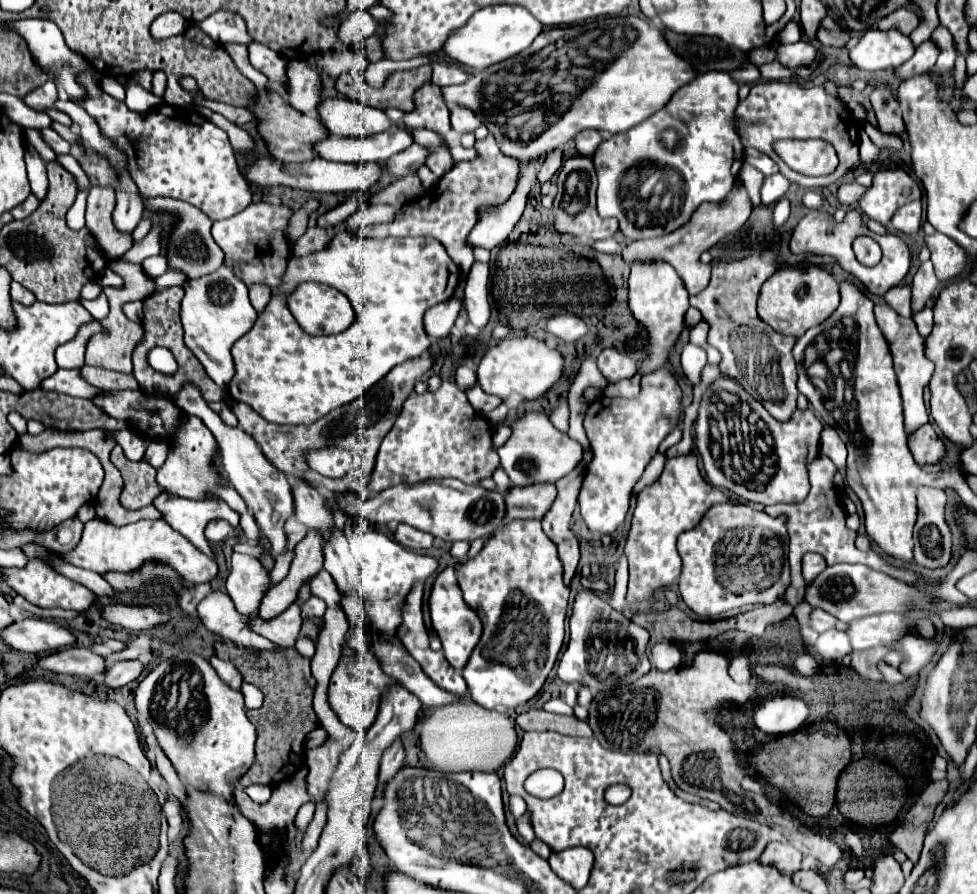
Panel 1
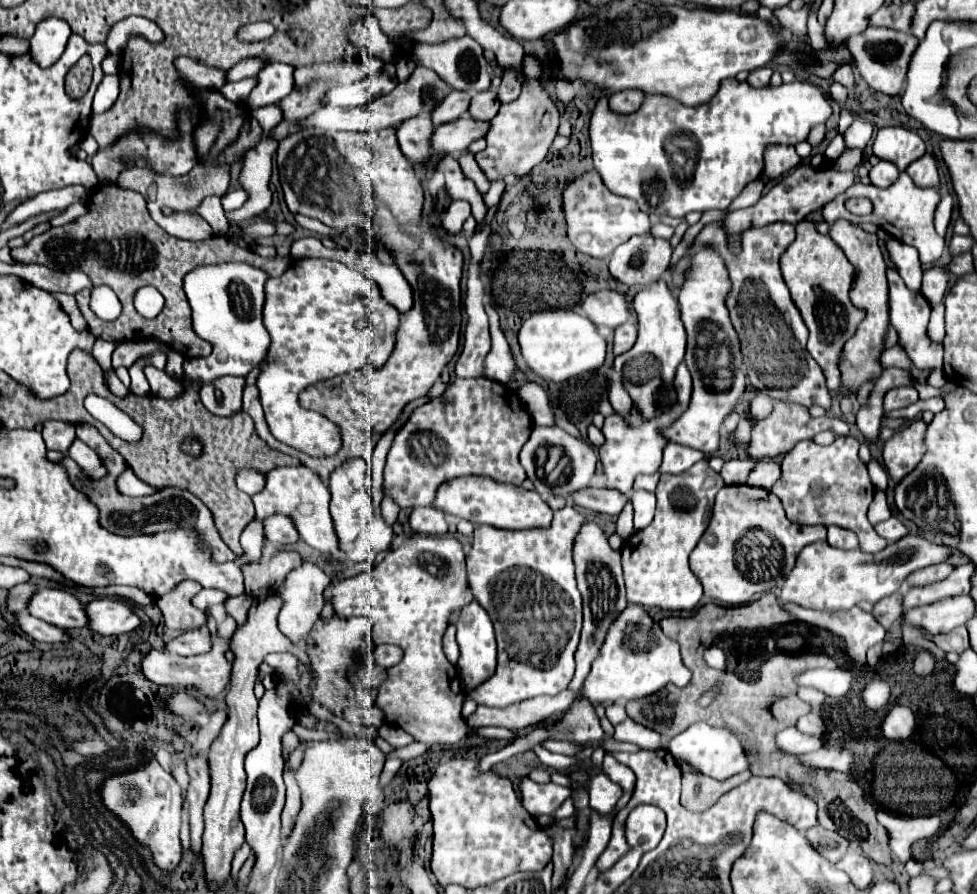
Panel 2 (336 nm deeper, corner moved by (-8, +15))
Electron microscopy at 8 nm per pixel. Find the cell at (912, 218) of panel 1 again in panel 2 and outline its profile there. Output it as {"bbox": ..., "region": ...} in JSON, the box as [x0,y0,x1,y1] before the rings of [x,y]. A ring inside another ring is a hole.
{"bbox":[906,153,940,187],"region":[[[930,153],[920,157],[918,161],[912,161],[906,167],[906,173],[912,177],[912,181],[918,187],[938,187],[940,185],[938,165],[936,165],[936,159]]]}

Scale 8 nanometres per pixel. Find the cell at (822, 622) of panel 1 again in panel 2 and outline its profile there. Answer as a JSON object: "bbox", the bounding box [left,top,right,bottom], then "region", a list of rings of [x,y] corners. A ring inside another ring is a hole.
{"bbox":[874,593,904,629],"region":[[[892,593],[890,597],[886,597],[884,601],[878,601],[874,605],[874,617],[878,617],[878,621],[890,629],[896,621],[900,621],[904,617],[904,605],[902,605],[902,593]]]}

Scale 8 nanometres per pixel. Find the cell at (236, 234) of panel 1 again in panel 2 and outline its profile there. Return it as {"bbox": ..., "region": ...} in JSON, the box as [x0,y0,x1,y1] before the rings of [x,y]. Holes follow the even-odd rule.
{"bbox":[222,189,248,211],"region":[[[238,189],[238,191],[228,191],[228,193],[222,197],[222,207],[224,207],[224,211],[240,209],[240,207],[244,205],[246,197],[248,197],[248,195],[246,195],[242,189]]]}

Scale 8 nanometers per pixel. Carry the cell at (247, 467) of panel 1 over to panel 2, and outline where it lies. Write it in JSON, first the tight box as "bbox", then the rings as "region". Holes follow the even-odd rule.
{"bbox":[252,465,340,555],"region":[[[304,465],[278,467],[278,469],[272,469],[266,479],[268,479],[266,487],[262,491],[258,491],[256,495],[252,495],[258,519],[266,519],[274,513],[284,513],[294,519],[300,537],[308,545],[312,545],[314,549],[318,549],[320,553],[326,553],[326,555],[334,555],[336,551],[340,551],[338,535],[334,533],[334,521],[332,521],[330,509],[328,509],[330,507],[330,489],[328,489],[328,483],[318,477],[318,473],[314,473],[312,469],[306,469]]]}

